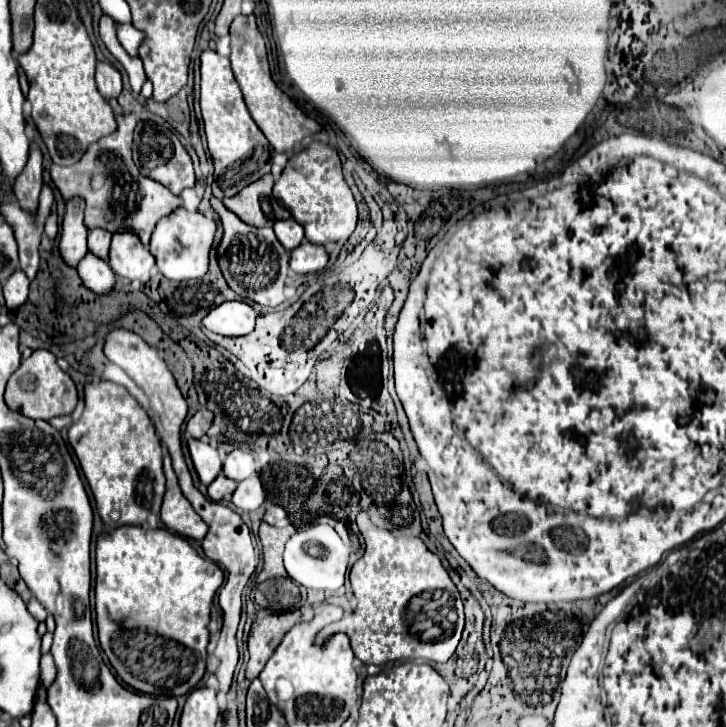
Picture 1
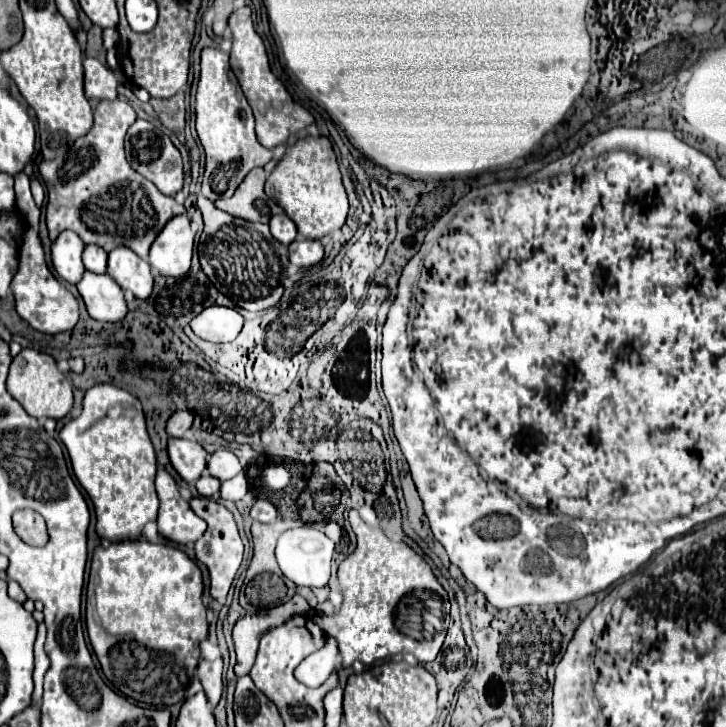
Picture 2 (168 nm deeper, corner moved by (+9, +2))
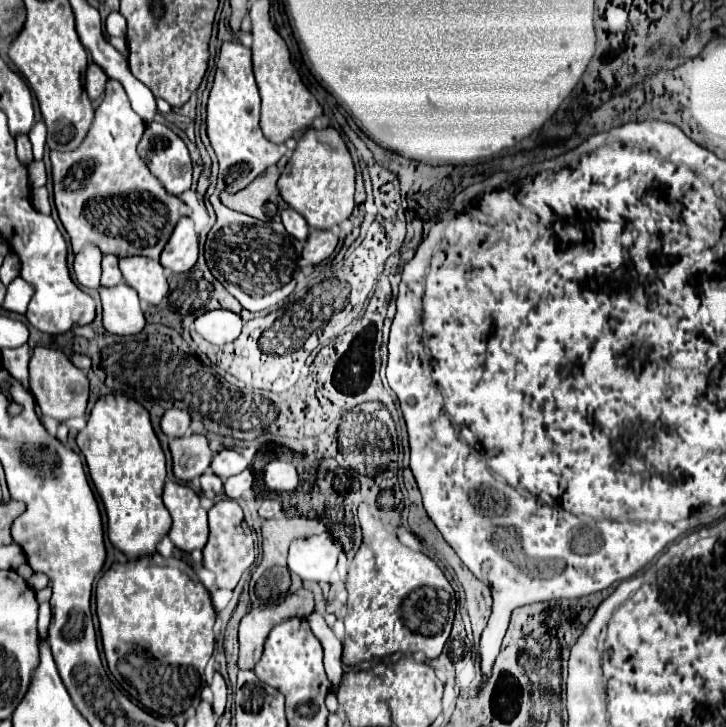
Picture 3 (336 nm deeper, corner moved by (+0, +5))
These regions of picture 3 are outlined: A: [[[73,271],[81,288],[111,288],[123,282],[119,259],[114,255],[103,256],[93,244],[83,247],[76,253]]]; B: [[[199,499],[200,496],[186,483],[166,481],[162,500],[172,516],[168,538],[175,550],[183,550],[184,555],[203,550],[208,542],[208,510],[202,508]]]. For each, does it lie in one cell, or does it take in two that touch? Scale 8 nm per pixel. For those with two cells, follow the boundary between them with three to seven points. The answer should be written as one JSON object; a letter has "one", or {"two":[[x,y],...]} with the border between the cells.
{"A":{"two":[[104,256],[101,259],[100,286]]},"B":"one"}

